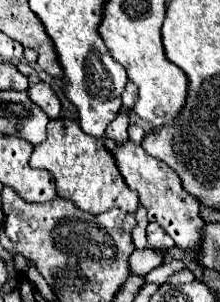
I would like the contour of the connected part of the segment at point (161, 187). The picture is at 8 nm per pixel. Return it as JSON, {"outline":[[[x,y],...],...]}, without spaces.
{"outline":[[[104,139],[104,143],[114,153],[116,161],[118,161],[118,167],[124,175],[126,185],[140,195],[140,203],[148,211],[148,221],[160,223],[166,229],[166,233],[176,241],[176,245],[184,251],[184,255],[198,269],[202,269],[202,265],[200,265],[200,259],[202,259],[202,233],[200,231],[204,227],[204,221],[198,215],[200,203],[182,187],[182,181],[176,175],[176,171],[170,169],[164,161],[158,161],[158,159],[150,157],[140,145],[134,145],[132,141],[128,141],[122,147],[114,145],[110,139]]]}

